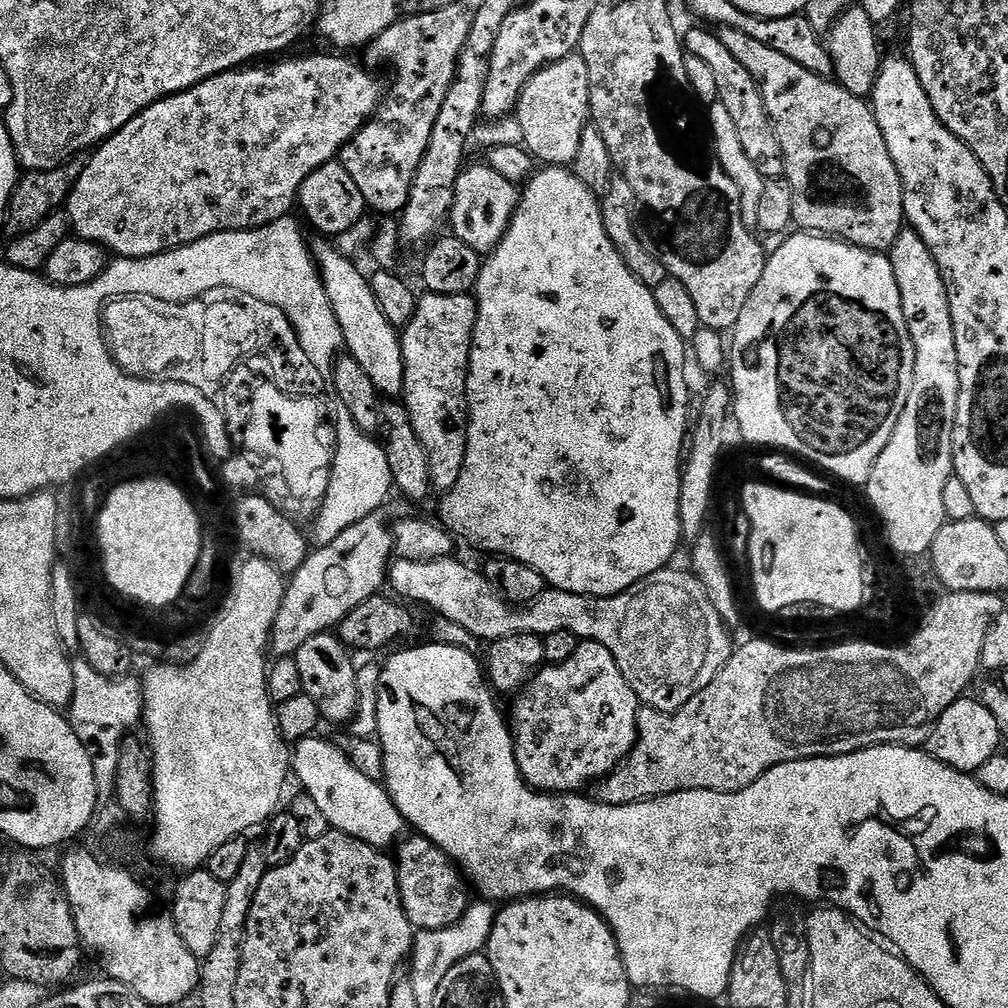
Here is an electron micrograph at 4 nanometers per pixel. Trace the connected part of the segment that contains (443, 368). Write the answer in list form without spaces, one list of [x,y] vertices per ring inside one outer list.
[[[469,294],[421,295],[414,318],[400,337],[404,359],[402,402],[414,422],[414,434],[426,450],[432,486],[447,490],[458,482],[468,445],[468,363],[476,325],[476,297]]]

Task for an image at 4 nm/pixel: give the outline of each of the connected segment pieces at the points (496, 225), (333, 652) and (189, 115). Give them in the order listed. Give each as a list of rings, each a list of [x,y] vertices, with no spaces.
[[[480,162],[465,167],[456,183],[456,197],[450,213],[451,235],[462,238],[466,246],[481,254],[491,254],[502,242],[506,230],[516,212],[518,203],[517,185],[506,182],[502,174]]]
[[[325,634],[310,638],[310,642],[306,642],[297,650],[294,658],[298,662],[302,677],[303,695],[314,698],[321,717],[327,723],[329,720],[332,724],[347,725],[359,706],[357,665],[352,664],[353,657],[349,649],[345,648],[335,635]]]
[[[332,55],[336,56],[300,56],[297,60],[277,59],[275,62],[265,63],[268,64],[265,68],[244,66],[239,70],[211,76],[209,80],[187,88],[177,96],[165,96],[162,100],[155,100],[150,107],[141,110],[135,118],[126,122],[126,126],[122,126],[122,130],[109,136],[87,157],[82,174],[72,187],[66,205],[71,231],[81,240],[100,245],[113,257],[141,260],[147,256],[157,256],[193,244],[216,232],[250,232],[253,228],[264,228],[289,215],[293,211],[291,208],[297,207],[302,182],[306,182],[306,178],[310,178],[310,174],[318,170],[318,166],[326,166],[337,159],[341,150],[352,141],[357,130],[380,107],[382,88],[380,92],[380,84],[367,72],[369,69],[363,63],[360,65],[352,60],[343,60],[340,57],[343,55]]]

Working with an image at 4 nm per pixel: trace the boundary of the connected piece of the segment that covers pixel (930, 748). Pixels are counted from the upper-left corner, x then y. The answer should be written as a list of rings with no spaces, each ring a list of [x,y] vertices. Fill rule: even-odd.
[[[968,699],[956,700],[940,715],[929,731],[926,751],[929,756],[954,770],[974,774],[980,769],[982,762],[987,762],[1001,751],[1002,737],[994,714],[990,714],[990,710],[986,710],[979,699]]]

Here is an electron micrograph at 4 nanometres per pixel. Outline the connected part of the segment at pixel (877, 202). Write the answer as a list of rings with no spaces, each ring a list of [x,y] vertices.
[[[721,28],[718,32],[722,46],[750,70],[754,82],[760,85],[766,114],[778,134],[778,142],[784,155],[784,176],[794,190],[794,224],[797,229],[865,248],[867,252],[887,253],[894,246],[898,234],[904,231],[904,183],[886,150],[886,138],[872,112],[871,103],[863,96],[850,94],[835,79],[810,74],[806,66],[770,50],[762,42],[742,34],[738,30]]]

